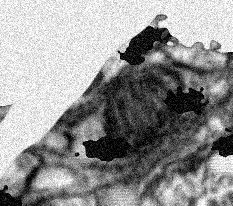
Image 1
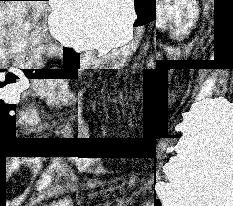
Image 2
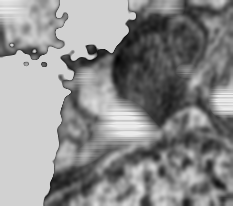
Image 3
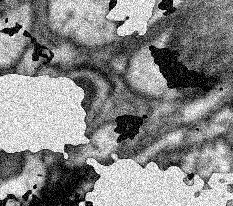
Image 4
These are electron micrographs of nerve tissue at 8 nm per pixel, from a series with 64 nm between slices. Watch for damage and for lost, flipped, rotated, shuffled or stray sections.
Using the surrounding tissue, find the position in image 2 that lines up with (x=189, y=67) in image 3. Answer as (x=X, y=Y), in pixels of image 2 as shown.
(x=191, y=91)

